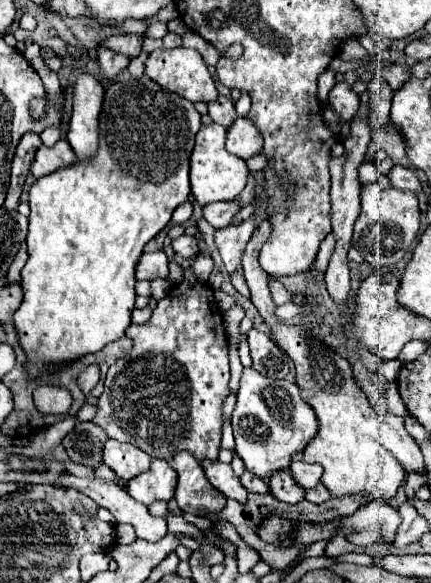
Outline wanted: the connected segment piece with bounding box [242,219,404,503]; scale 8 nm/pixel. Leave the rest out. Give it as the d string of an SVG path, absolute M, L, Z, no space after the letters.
M264 219L256 227L248 245L244 247L242 265L250 287L250 299L254 307L260 311L260 315L264 317L264 321L270 325L278 347L284 349L296 363L296 383L302 391L302 399L314 409L320 423L318 435L304 449L304 461L318 463L324 467L322 485L332 493L332 497L354 495L366 501L378 499L388 503L396 495L400 483L404 481L404 471L396 461L396 457L386 447L382 447L378 435L374 435L378 431L376 413L372 411L366 395L356 385L350 363L338 353L334 353L332 349L328 349L324 343L308 337L302 327L284 325L274 315L276 305L270 297L268 275L258 265L258 253L262 245L268 241L270 233L272 233L272 223Z

